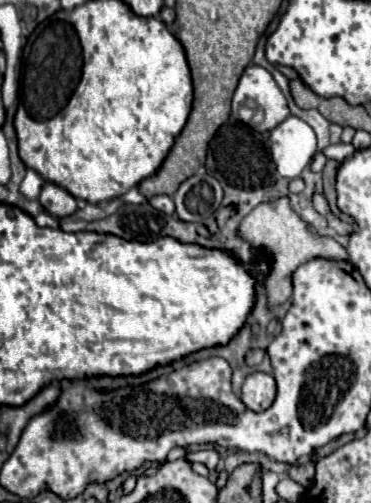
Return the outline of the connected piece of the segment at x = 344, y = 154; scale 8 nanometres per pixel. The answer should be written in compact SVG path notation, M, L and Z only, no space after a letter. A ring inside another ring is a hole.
M343 143L329 145L322 151L322 153L328 159L334 159L339 162L342 162L343 160L351 157L354 152L355 148L353 147L352 144L343 144Z

